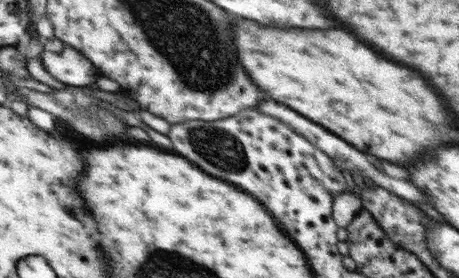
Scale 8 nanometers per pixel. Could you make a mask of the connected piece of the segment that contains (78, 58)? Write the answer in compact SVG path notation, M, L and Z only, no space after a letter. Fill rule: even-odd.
M58 38L47 41L42 62L52 76L68 86L91 86L102 75L81 50Z

